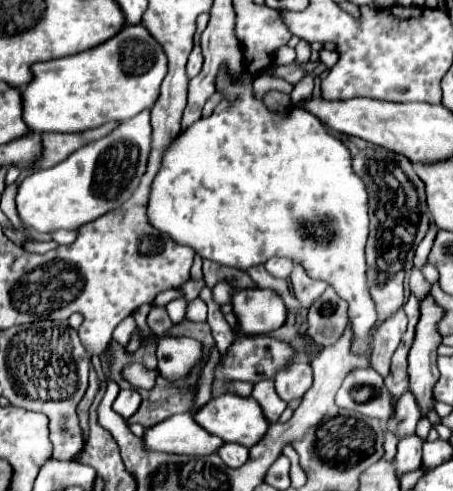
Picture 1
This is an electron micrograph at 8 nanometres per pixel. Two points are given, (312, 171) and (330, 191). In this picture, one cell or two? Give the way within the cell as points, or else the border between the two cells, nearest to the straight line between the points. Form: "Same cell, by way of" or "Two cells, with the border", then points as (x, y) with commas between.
Same cell, by way of (320, 182)

